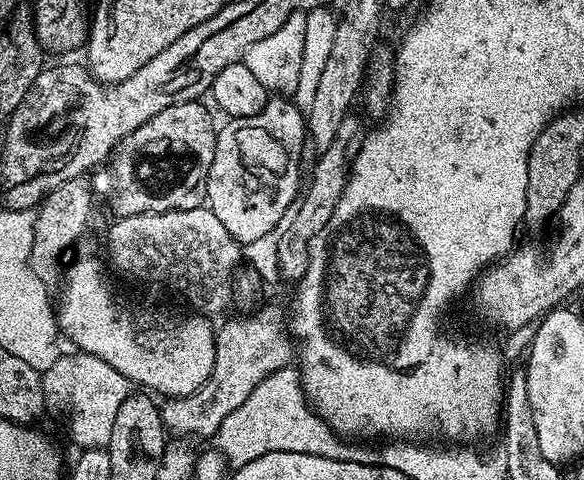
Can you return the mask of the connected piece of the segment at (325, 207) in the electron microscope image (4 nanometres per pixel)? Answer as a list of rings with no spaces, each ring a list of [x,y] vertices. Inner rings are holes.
[[[354,113],[346,115],[344,120],[341,121],[340,128],[337,130],[336,137],[333,138],[331,145],[321,150],[319,154],[321,157],[314,167],[310,185],[307,191],[305,188],[295,208],[293,223],[290,228],[285,230],[285,234],[279,236],[278,259],[280,275],[285,280],[288,278],[291,281],[297,281],[307,271],[310,242],[330,220],[334,205],[343,191],[343,186],[346,184],[351,159],[362,147],[364,126],[362,127],[356,115]]]

